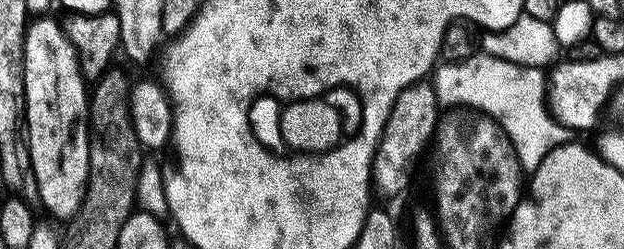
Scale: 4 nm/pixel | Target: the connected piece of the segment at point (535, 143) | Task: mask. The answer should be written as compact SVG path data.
M474 53L466 60L442 62L432 72L431 82L438 104L476 109L496 120L513 142L522 172L531 173L551 149L570 142L570 128L562 127L547 106L547 75L540 67L524 67L499 57Z

